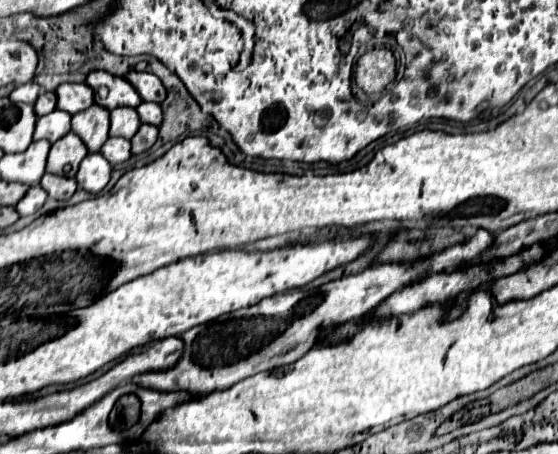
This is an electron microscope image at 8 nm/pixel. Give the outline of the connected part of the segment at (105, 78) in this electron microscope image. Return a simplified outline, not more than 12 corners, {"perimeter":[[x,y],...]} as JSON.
{"perimeter":[[108,72],[88,74],[96,104],[108,110],[138,108],[134,86]]}

